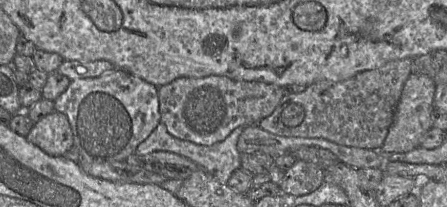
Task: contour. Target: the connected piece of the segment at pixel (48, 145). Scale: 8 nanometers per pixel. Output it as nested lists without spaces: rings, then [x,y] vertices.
[[[57,111],[33,124],[27,140],[51,156],[63,156],[73,146],[73,133],[65,114]]]

